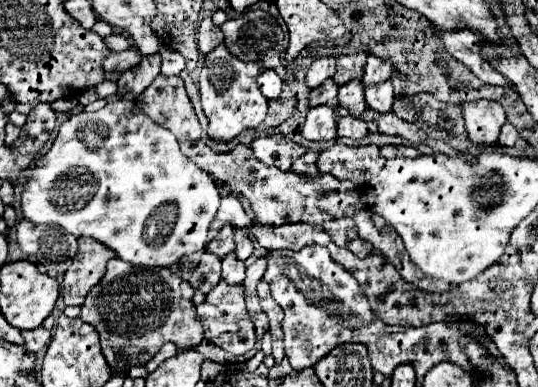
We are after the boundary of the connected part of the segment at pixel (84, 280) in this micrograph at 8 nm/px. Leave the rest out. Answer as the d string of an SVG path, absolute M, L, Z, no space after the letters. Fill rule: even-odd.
M79 237L79 251L65 271L61 281L61 295L65 305L83 305L87 293L105 275L105 265L109 259L117 257L111 249L91 237Z

